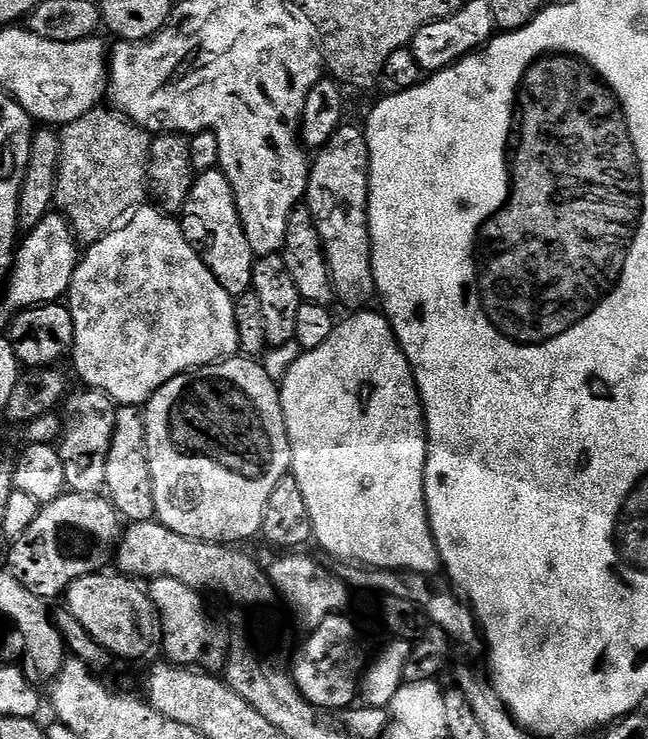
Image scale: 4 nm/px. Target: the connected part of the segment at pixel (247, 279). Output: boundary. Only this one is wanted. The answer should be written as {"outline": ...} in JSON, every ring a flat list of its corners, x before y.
{"outline":[[215,170,197,175,188,203,184,205,183,215,189,216,200,227,196,233,191,233,190,239,197,252,204,257,210,274,218,278,222,290,234,298,246,294,252,287,254,257,236,209,236,195,223,172]]}

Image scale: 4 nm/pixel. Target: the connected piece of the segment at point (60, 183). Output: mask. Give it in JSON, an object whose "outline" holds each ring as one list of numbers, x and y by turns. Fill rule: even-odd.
{"outline":[[104,106,63,125,55,207,72,223,81,245,96,244,145,203,149,195,148,150,152,141,153,137,143,128]]}

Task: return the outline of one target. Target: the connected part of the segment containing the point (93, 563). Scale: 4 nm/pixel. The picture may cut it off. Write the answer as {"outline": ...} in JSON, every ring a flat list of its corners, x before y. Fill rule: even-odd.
{"outline":[[69,491,54,502,43,505,38,518,34,518,34,526,30,526,30,530,11,545,7,553,8,560,12,563,10,568,17,579,34,594,43,598,63,597,75,580,92,576,96,572,103,572,109,567,108,563,110,565,113,563,121,535,122,517,107,499,99,495,83,496]]}

